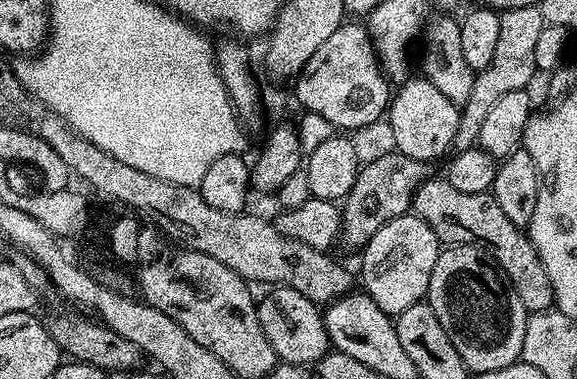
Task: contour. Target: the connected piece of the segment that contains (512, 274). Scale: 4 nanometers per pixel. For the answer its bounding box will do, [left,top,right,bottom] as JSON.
[411,176,553,314]

